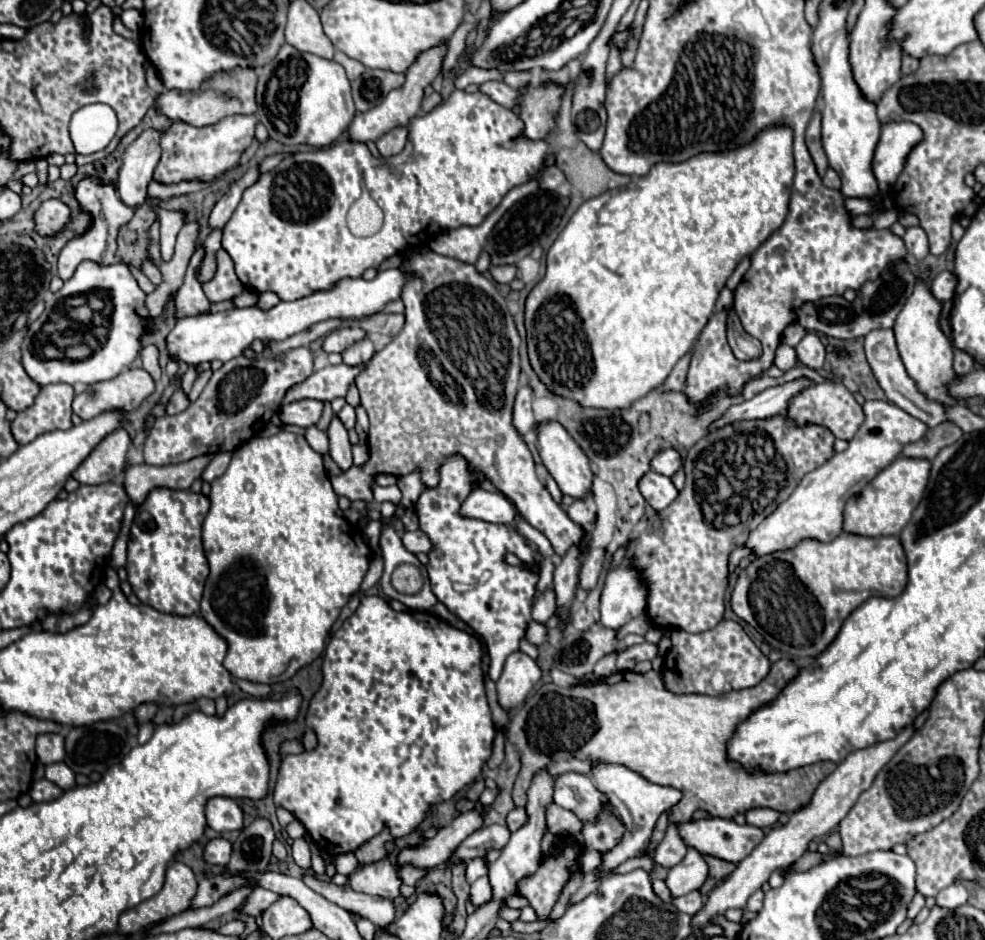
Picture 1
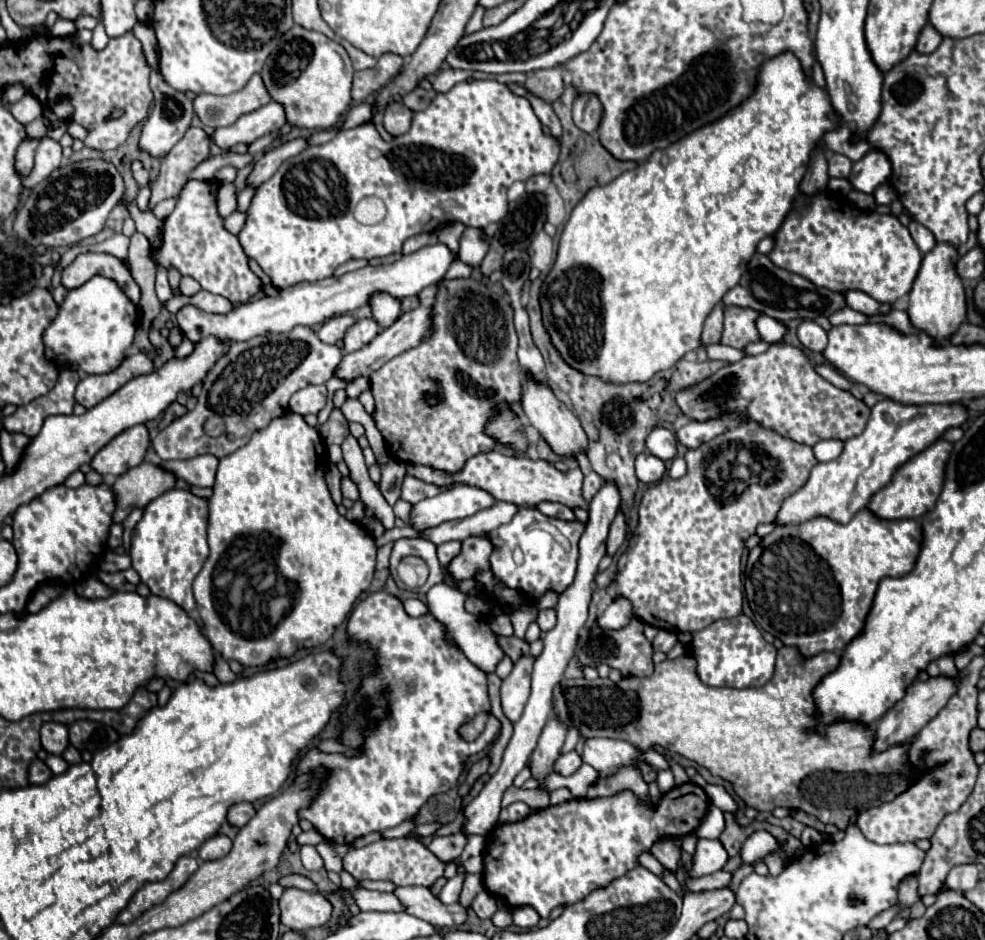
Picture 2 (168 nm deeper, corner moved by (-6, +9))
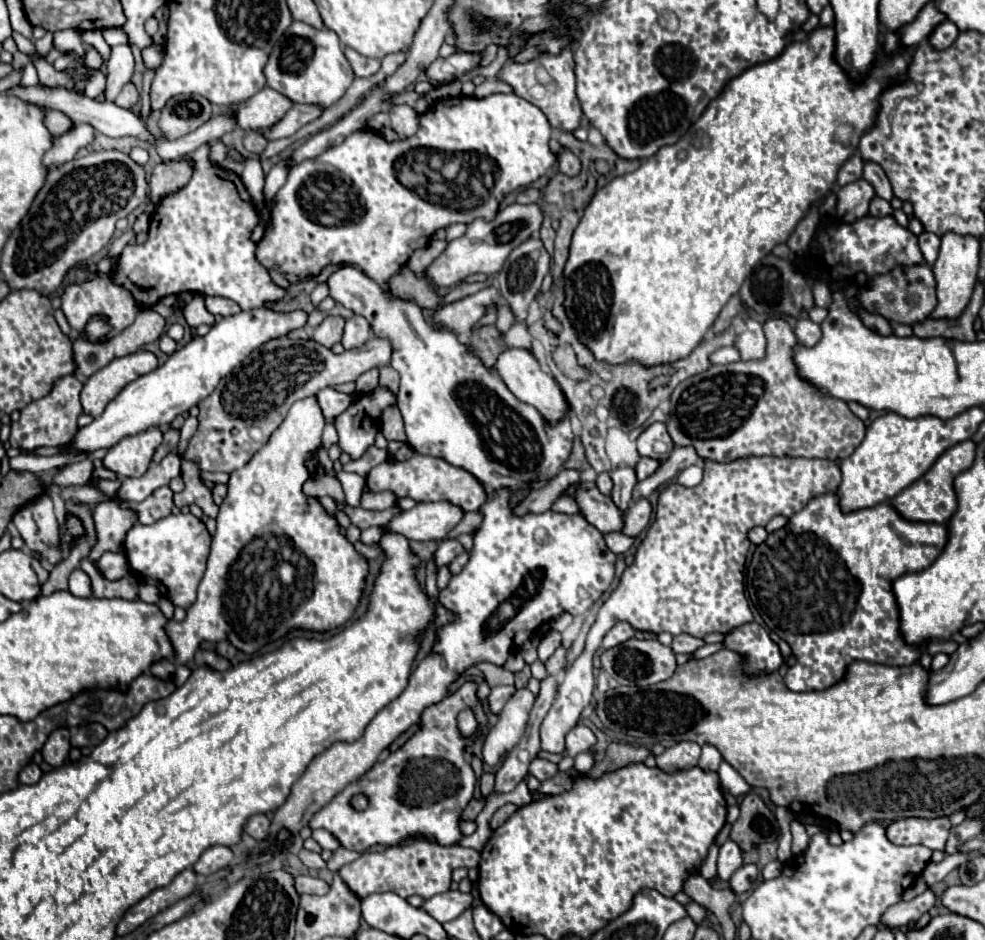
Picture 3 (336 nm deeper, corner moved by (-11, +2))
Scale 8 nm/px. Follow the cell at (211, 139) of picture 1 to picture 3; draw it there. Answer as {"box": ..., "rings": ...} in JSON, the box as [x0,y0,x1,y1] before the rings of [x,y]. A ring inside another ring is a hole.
{"box":[263,104,325,140],"rings":[[[295,104],[295,106],[285,114],[285,118],[283,118],[279,124],[275,124],[275,126],[263,130],[263,132],[265,132],[265,136],[269,136],[269,140],[277,140],[277,138],[291,136],[291,134],[295,134],[301,126],[305,126],[305,124],[317,120],[317,118],[323,114],[323,110],[325,110],[325,108],[319,106],[319,104]]]}

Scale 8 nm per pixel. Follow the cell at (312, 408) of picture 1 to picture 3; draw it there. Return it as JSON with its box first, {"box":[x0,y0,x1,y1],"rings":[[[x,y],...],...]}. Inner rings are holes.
{"box":[317,388,355,422],"rings":[[[323,388],[317,394],[319,406],[323,410],[323,416],[327,422],[333,420],[333,416],[337,416],[337,412],[343,412],[345,408],[349,408],[349,404],[355,400],[355,394],[343,394],[335,388]]]}

